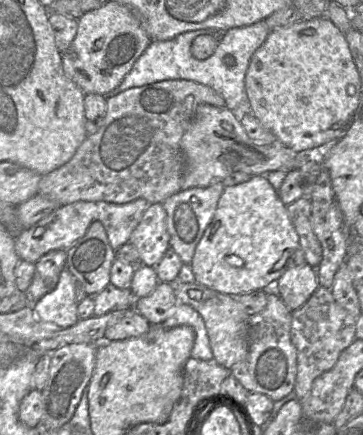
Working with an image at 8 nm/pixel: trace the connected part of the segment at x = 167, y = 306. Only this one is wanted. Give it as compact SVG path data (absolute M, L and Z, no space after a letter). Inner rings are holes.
M159 282L151 294L136 300L134 309L151 325L162 325L178 303L175 284Z

